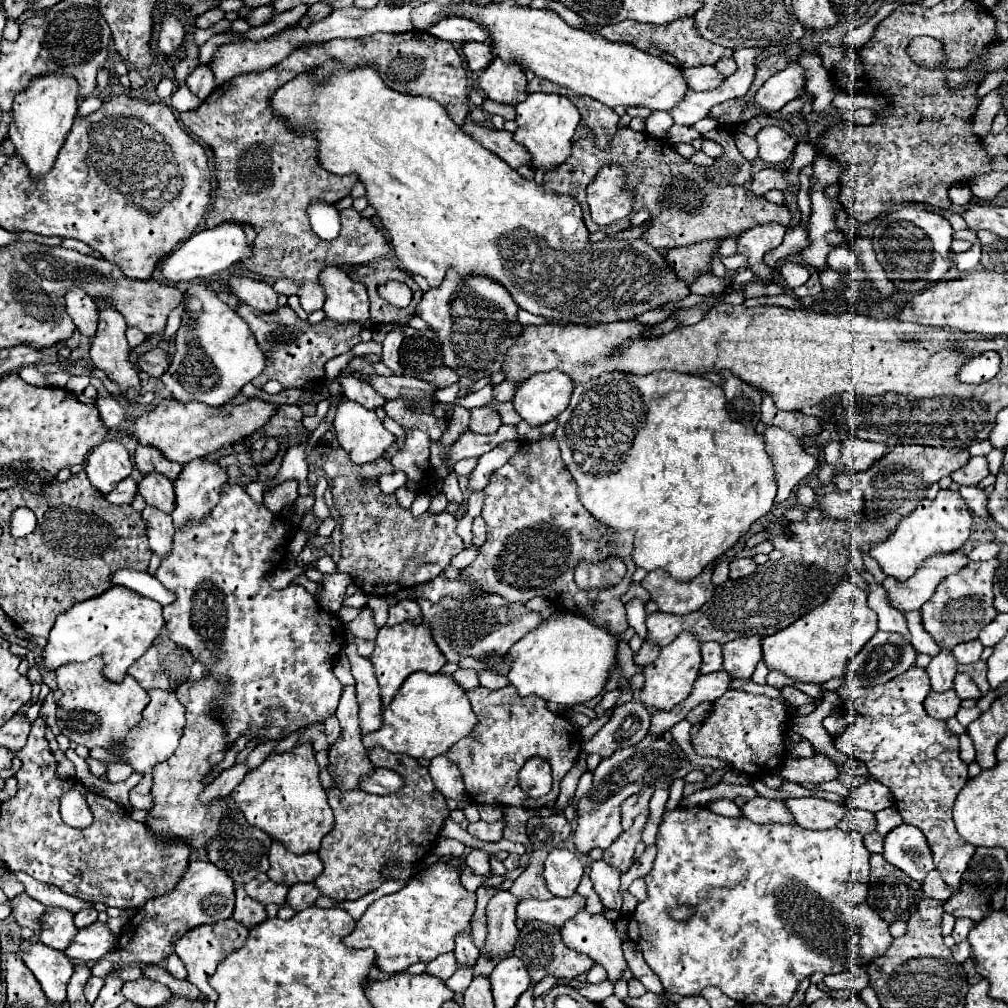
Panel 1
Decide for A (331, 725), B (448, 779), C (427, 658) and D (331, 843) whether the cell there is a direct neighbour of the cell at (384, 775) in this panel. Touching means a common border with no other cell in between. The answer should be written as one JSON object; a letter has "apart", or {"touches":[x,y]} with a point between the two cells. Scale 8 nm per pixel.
{"A":"apart","B":"apart","C":"apart","D":{"touches":[388,793]}}

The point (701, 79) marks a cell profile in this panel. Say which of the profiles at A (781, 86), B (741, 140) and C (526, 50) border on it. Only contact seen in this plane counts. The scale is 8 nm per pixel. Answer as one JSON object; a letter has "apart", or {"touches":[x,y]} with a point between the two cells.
{"A":"apart","B":"apart","C":{"touches":[685,79]}}

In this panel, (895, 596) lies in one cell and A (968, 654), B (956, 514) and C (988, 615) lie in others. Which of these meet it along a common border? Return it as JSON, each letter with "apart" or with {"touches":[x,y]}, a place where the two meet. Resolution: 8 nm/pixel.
{"A":"apart","B":{"touches":[920,565]},"C":{"touches":[940,582]}}

